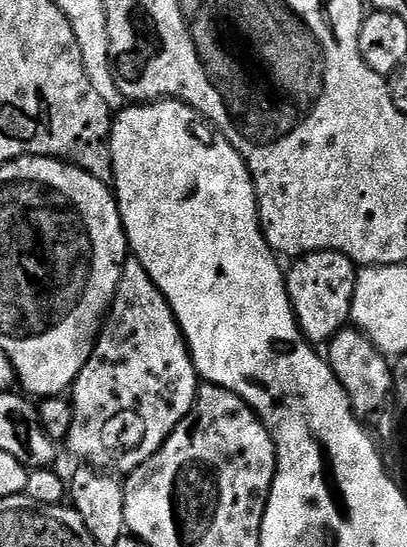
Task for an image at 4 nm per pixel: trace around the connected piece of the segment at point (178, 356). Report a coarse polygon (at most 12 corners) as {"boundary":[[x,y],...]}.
{"boundary":[[123,265],[65,438],[130,475],[201,378],[165,295]]}

